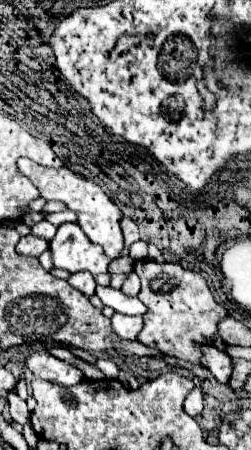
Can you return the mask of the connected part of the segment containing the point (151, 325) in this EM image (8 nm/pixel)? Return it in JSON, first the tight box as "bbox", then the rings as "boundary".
{"bbox":[135,259,229,363],"boundary":[[[141,259],[135,263],[135,273],[141,279],[139,299],[147,305],[147,313],[143,315],[145,327],[137,335],[143,345],[189,363],[201,363],[201,347],[205,345],[225,351],[225,343],[217,333],[217,323],[229,313],[215,301],[207,281],[197,271],[183,269],[177,263]]]}

